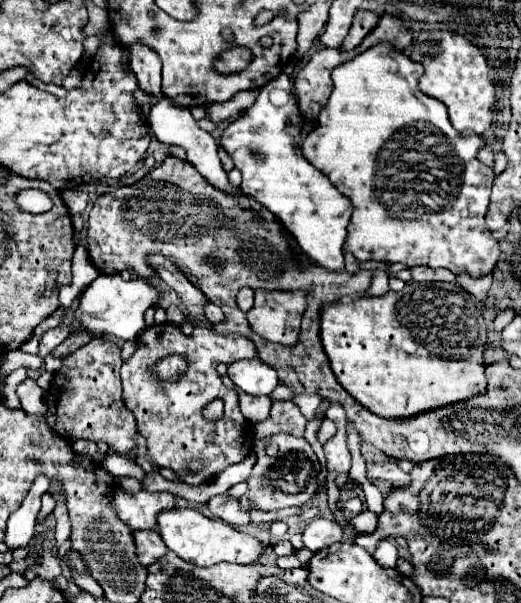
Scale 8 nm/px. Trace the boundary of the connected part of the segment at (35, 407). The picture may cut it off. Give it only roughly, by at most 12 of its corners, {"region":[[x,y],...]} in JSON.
{"region":[[33,378],[17,386],[27,416],[47,418],[45,388]]}

